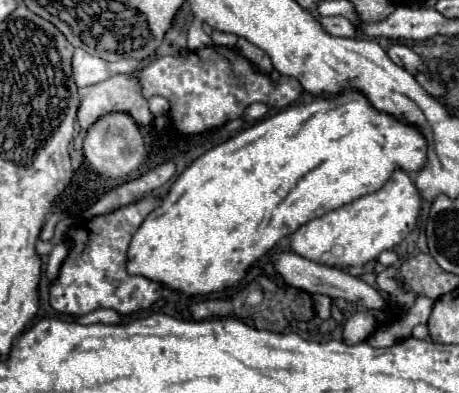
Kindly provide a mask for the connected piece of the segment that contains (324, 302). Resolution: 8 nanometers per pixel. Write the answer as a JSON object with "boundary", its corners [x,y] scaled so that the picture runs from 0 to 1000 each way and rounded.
{"boundary":[[[684,753],[684,779],[688,779],[688,799],[702,814],[719,809],[719,758],[715,753]]]}

